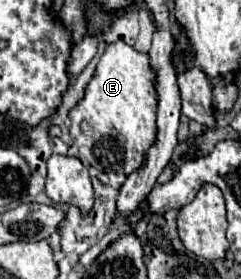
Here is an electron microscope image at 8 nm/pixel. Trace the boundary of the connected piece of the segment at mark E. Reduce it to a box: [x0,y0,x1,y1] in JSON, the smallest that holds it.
[68,42,156,176]

